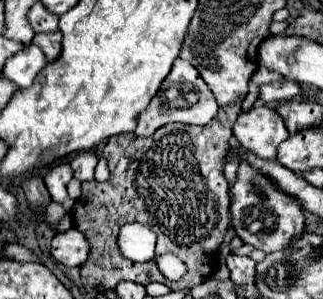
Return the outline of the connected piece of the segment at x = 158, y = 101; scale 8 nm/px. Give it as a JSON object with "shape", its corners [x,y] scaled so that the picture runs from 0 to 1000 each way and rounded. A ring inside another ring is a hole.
{"shape":[[[551,191],[545,211],[533,217],[526,251],[495,284],[495,304],[471,324],[458,358],[427,385],[415,452],[421,458],[477,452],[495,425],[508,425],[533,405],[557,405],[570,418],[638,418],[669,391],[669,378],[675,378],[675,344],[669,344],[650,291],[632,278],[632,264],[619,264],[613,237],[582,204]],[[526,311],[545,311],[545,324],[514,324]]]}

